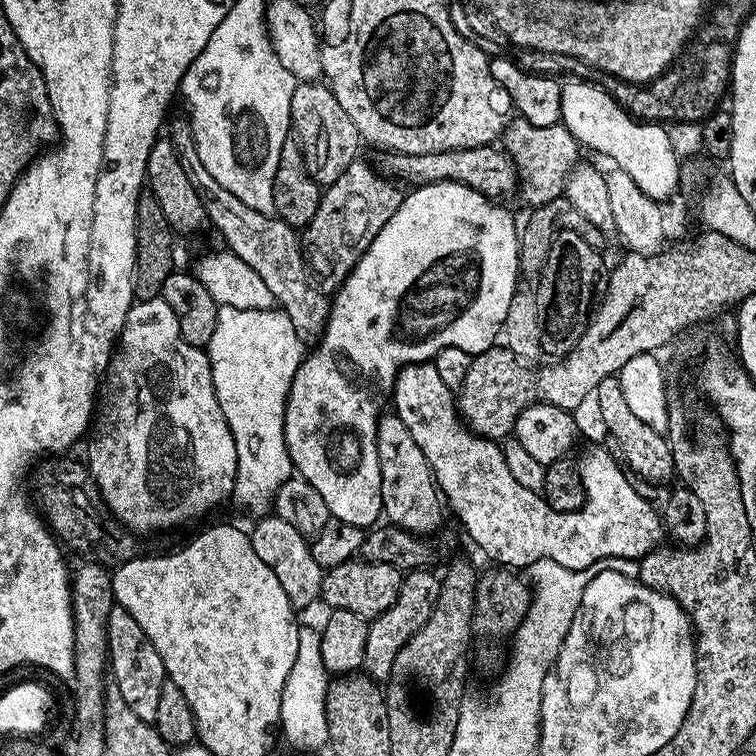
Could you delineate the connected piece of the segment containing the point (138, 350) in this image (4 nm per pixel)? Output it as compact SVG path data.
M162 298L142 300L133 303L128 311L124 329L120 331L118 347L113 351L112 359L108 361L108 371L103 373L102 383L98 388L98 403L94 409L94 423L90 428L92 441L88 444L86 463L96 484L100 487L100 495L108 505L109 513L119 520L125 528L132 529L137 534L143 532L168 532L171 528L180 528L191 520L207 514L211 508L216 508L224 499L233 495L236 486L236 447L230 434L230 426L218 406L218 398L212 381L212 362L209 353L202 348L190 346L186 338L182 338L182 330L178 330L178 318L174 318L174 310L166 306Z

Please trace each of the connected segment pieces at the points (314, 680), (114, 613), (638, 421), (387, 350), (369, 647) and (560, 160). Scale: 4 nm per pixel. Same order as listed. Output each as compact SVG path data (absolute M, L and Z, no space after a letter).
M302 626L298 636L297 657L283 684L280 707L280 732L289 744L300 750L324 749L329 743L329 724L325 714L325 698L330 683L329 673L322 666L321 638L314 627Z
M113 606L108 619L108 659L111 679L116 679L113 680L114 686L126 700L126 706L130 706L130 710L134 710L142 722L155 724L158 698L161 697L162 682L166 678L164 663L150 638L146 638L142 626L138 626L129 612L119 606Z
M611 376L598 382L594 396L595 400L597 399L597 406L600 407L600 420L604 423L603 431L618 438L618 452L623 463L633 473L636 471L648 484L660 484L663 480L674 476L678 465L676 457L672 454L672 445L667 435L654 430L646 422L642 422L642 418L637 418L630 411L630 405L626 403L626 398L622 394L619 379Z
M443 180L437 184L422 184L411 189L412 192L403 197L394 210L394 218L378 230L378 234L370 242L370 246L362 254L362 258L354 266L352 273L347 276L343 284L335 289L328 309L328 324L324 327L324 335L320 343L315 345L301 360L298 370L294 374L294 382L288 391L288 401L284 411L284 437L288 453L292 459L292 467L305 480L322 494L322 502L326 502L328 515L333 520L341 520L365 530L371 529L381 519L382 506L382 474L378 466L378 448L376 446L376 421L382 415L376 395L380 388L384 394L391 393L392 385L396 383L396 375L408 364L429 363L446 346L458 346L458 350L466 350L473 354L485 352L497 343L506 322L506 310L510 310L510 298L514 298L518 281L522 276L520 262L520 234L518 223L503 208L503 203L483 196L465 184L453 180Z
M409 571L401 579L400 593L396 601L368 625L363 671L377 682L387 680L388 675L391 674L395 655L402 649L402 646L405 646L407 640L426 623L427 619L430 618L431 611L435 608L435 600L440 592L440 580L437 574L435 576L434 573L428 571Z
M519 118L513 119L504 129L502 148L516 166L518 196L528 203L529 209L540 208L546 202L565 195L568 175L577 167L576 155L582 152L580 144L563 124L534 126Z

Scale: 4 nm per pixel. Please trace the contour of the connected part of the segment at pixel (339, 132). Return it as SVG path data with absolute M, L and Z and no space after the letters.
M324 82L297 83L294 94L290 98L291 131L300 145L306 170L310 178L321 186L338 182L342 174L346 174L346 166L350 166L361 155L360 131L354 126L350 114L342 110L338 98L334 98L331 87Z

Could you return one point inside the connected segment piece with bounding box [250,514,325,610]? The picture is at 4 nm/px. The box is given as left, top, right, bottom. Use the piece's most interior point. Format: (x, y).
(287, 552)

